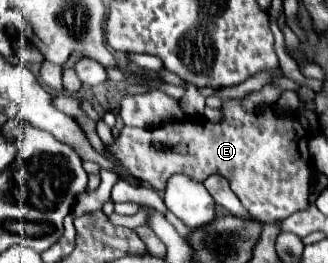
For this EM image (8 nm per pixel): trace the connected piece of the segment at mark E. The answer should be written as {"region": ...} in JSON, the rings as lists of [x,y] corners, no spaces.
{"region":[[[226,100],[218,122],[196,118],[170,122],[150,130],[124,126],[106,150],[120,160],[134,178],[160,192],[172,174],[184,174],[196,182],[204,182],[208,174],[220,174],[230,182],[232,192],[248,214],[262,222],[284,220],[290,214],[308,208],[308,188],[312,180],[308,132],[298,118],[292,118],[288,112],[286,116],[278,114],[272,106],[250,112],[242,106],[242,100]]]}

